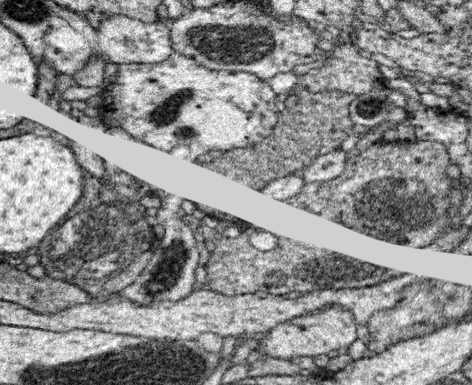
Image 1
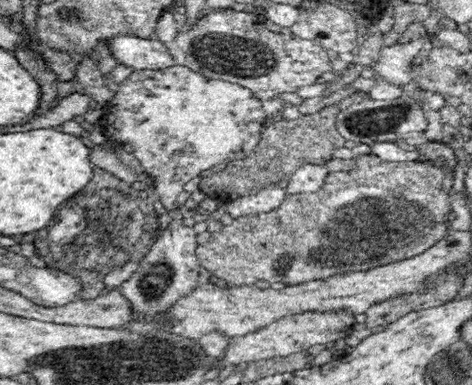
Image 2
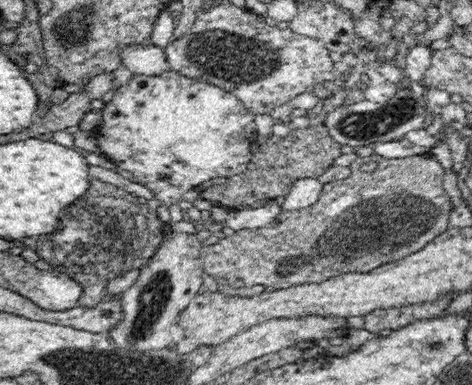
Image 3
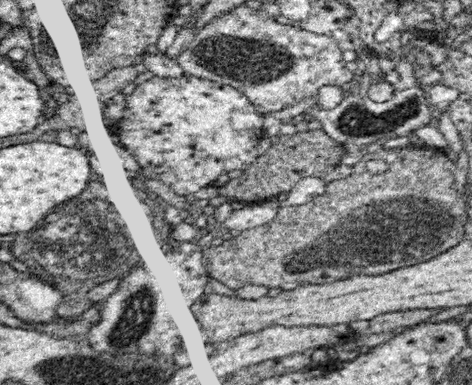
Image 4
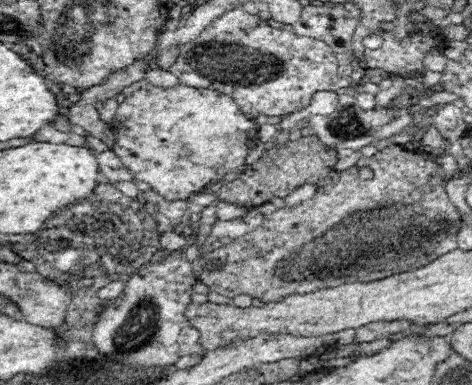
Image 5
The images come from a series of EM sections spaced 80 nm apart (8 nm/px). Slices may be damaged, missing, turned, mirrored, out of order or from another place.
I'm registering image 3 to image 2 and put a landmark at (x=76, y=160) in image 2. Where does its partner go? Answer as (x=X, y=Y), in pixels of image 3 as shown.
(x=69, y=168)

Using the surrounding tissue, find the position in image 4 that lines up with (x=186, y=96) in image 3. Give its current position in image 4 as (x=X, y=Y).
(x=203, y=90)

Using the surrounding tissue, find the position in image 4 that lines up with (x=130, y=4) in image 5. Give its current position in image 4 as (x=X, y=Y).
(x=137, y=1)

